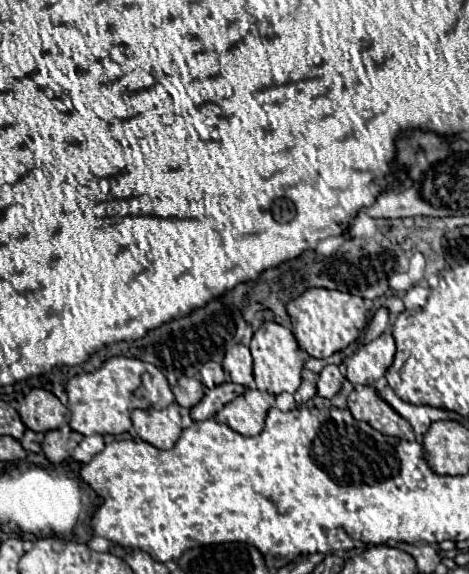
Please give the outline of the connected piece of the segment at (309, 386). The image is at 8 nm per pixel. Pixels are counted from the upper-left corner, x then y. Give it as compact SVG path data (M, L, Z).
M302 371L302 385L300 385L300 389L294 393L294 399L296 399L296 403L298 405L302 405L302 403L306 403L308 399L312 399L316 395L316 373L312 373L312 371Z

